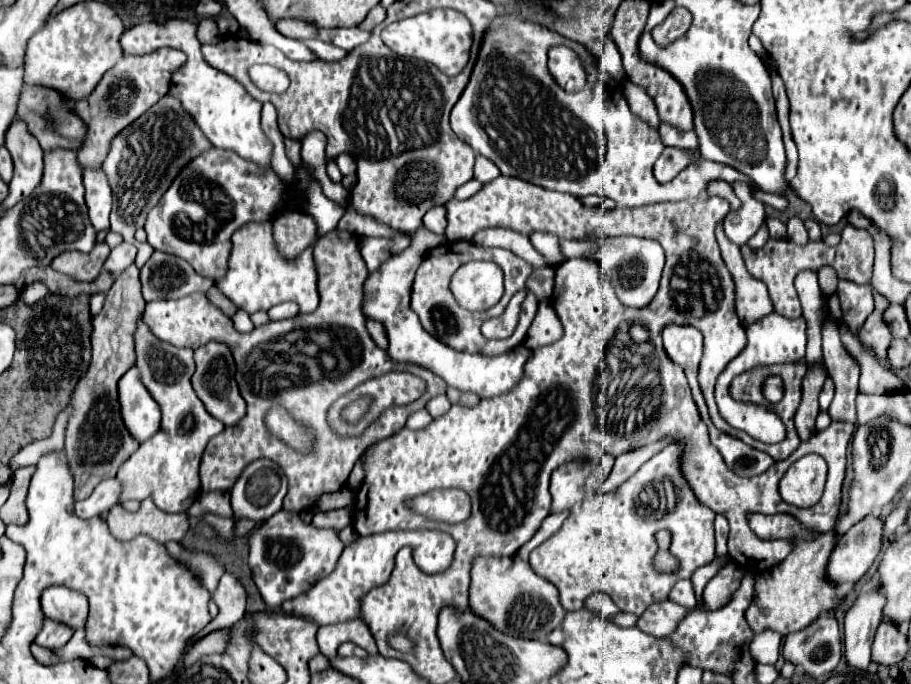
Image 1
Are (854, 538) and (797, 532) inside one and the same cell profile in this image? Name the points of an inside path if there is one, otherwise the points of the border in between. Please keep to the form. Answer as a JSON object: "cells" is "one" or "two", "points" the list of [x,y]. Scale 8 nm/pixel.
{"cells":"two","points":[[838,584],[830,580],[828,576],[828,562],[830,562],[830,556],[839,539]]}

